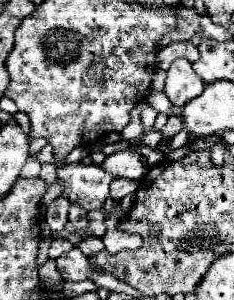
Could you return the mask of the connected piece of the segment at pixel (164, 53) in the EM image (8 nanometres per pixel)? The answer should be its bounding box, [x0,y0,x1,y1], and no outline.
[157,42,199,70]

